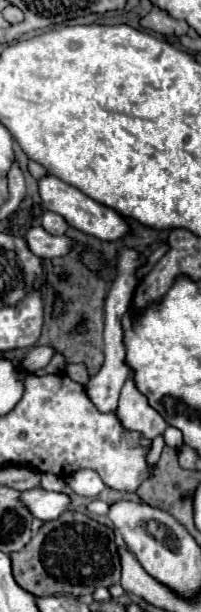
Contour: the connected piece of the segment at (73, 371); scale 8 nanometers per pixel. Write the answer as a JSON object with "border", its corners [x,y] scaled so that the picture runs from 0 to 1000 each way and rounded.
{"border":[[[333,596],[323,609],[383,623],[383,626],[433,626],[443,623],[443,613],[433,613],[433,600],[423,596]]]}

